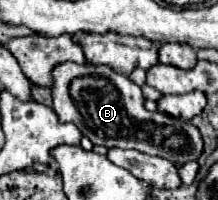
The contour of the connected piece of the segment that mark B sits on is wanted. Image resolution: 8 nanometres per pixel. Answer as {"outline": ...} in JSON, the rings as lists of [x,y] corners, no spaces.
{"outline":[[[64,62],[54,66],[52,70],[52,108],[58,114],[60,122],[72,122],[78,126],[78,130],[82,130],[82,134],[86,138],[90,138],[92,144],[100,144],[106,148],[136,148],[140,152],[146,154],[154,154],[154,156],[162,156],[174,164],[184,164],[188,160],[196,160],[198,154],[202,152],[202,136],[198,132],[198,128],[194,128],[190,122],[180,120],[180,118],[172,118],[168,114],[162,112],[148,112],[144,108],[144,96],[140,86],[136,86],[128,76],[116,74],[110,66],[102,66],[102,64],[76,64],[76,62]]]}

